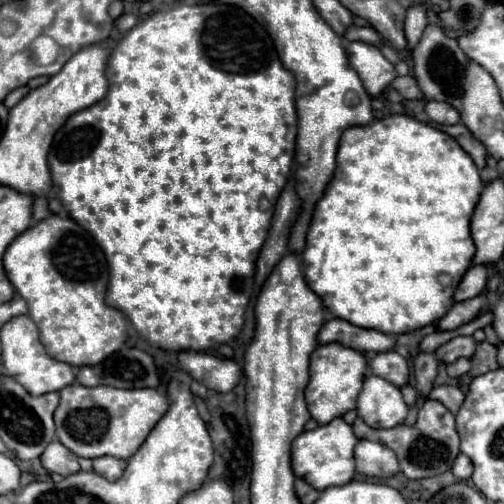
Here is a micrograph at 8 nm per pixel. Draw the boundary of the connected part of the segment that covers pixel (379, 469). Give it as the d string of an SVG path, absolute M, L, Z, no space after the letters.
M367 439L355 445L355 463L357 473L367 477L389 477L399 471L397 455L389 447Z

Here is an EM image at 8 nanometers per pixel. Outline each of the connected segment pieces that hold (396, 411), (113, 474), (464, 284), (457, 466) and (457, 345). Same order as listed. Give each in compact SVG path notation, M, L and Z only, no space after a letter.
M367 375L357 397L357 413L369 427L387 429L405 421L407 405L395 385L383 377Z
M99 457L99 459L93 459L93 471L103 475L107 481L117 481L123 471L125 471L125 461L123 459L115 459L115 457Z
M471 265L457 287L455 301L465 301L465 299L475 297L477 293L481 293L485 289L485 283L487 283L487 267L485 265Z
M459 453L459 455L455 457L453 465L451 465L451 471L453 471L453 475L455 475L457 479L465 481L465 479L471 477L471 473L473 473L473 465L471 465L469 457L465 457L463 453Z
M455 337L449 343L441 345L437 351L437 359L443 363L453 363L459 357L473 357L475 341L473 337Z

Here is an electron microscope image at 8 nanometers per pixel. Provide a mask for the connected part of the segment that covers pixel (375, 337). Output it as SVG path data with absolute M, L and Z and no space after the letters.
M341 319L327 321L319 333L319 341L321 343L341 343L359 353L367 353L367 351L383 353L383 351L391 351L395 347L393 335L373 331L373 329L361 329L361 327L349 325L347 321L341 321Z

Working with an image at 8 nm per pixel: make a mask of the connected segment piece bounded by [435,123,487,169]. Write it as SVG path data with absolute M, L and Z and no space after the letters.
M457 123L457 125L435 125L439 127L441 131L445 131L447 135L451 135L459 145L461 149L473 157L477 169L483 169L485 167L485 159L487 159L487 149L469 133L469 129L465 129L463 123Z

